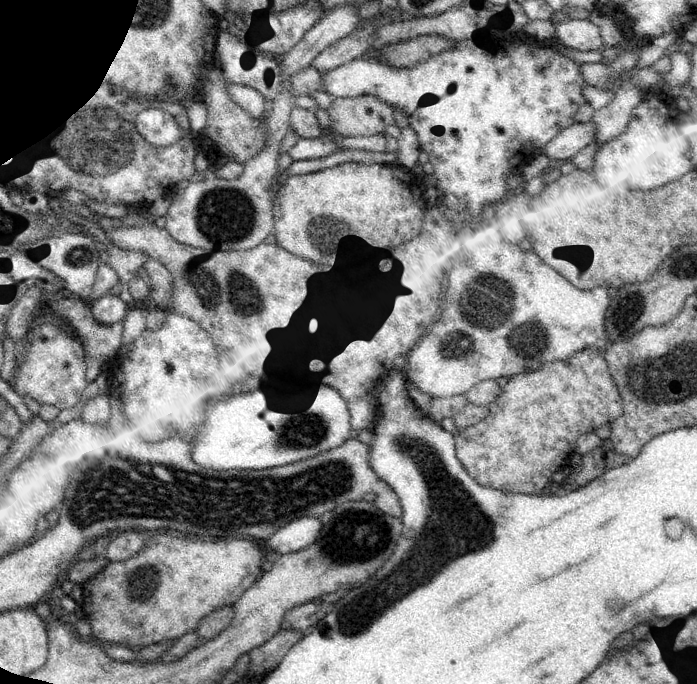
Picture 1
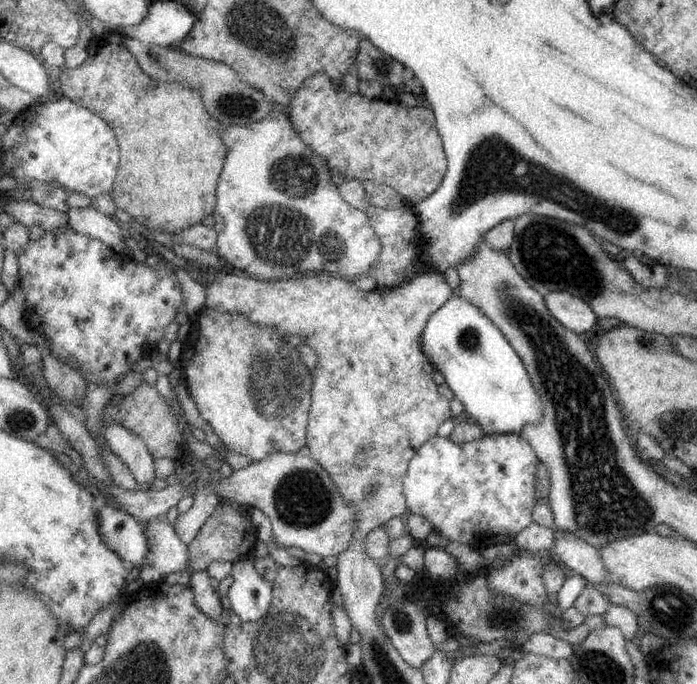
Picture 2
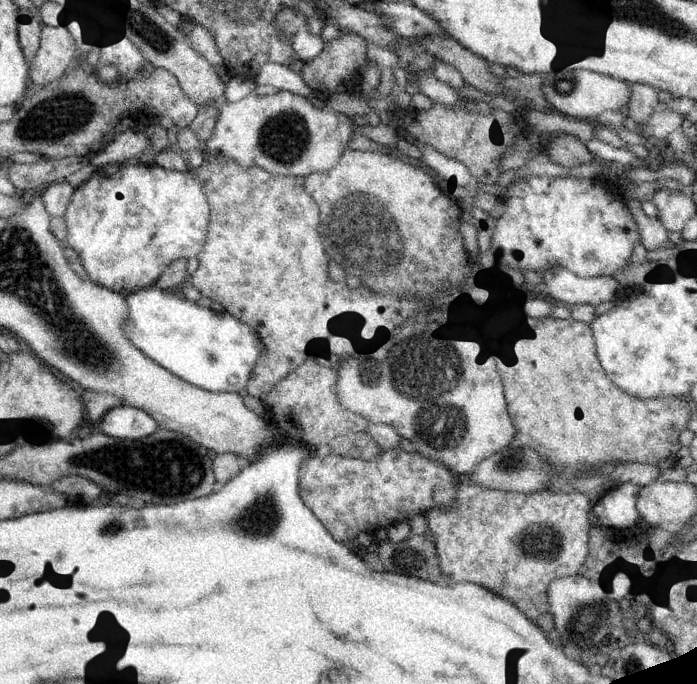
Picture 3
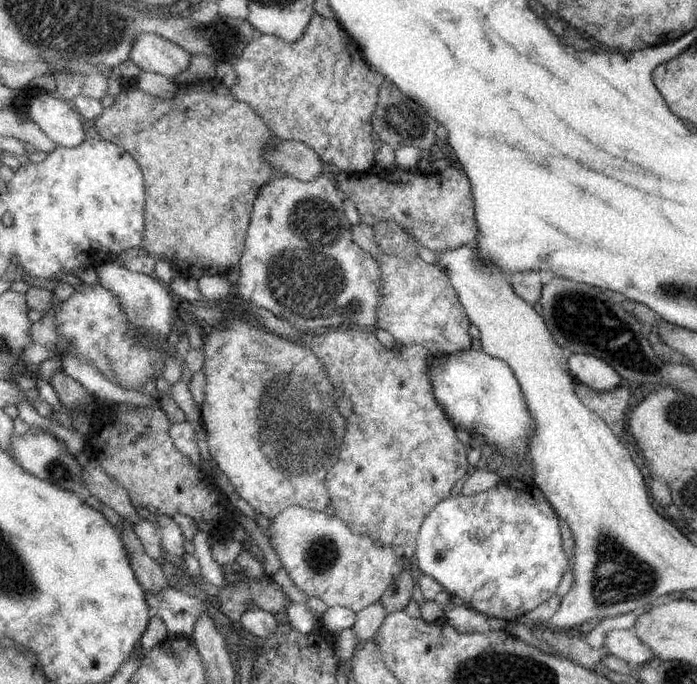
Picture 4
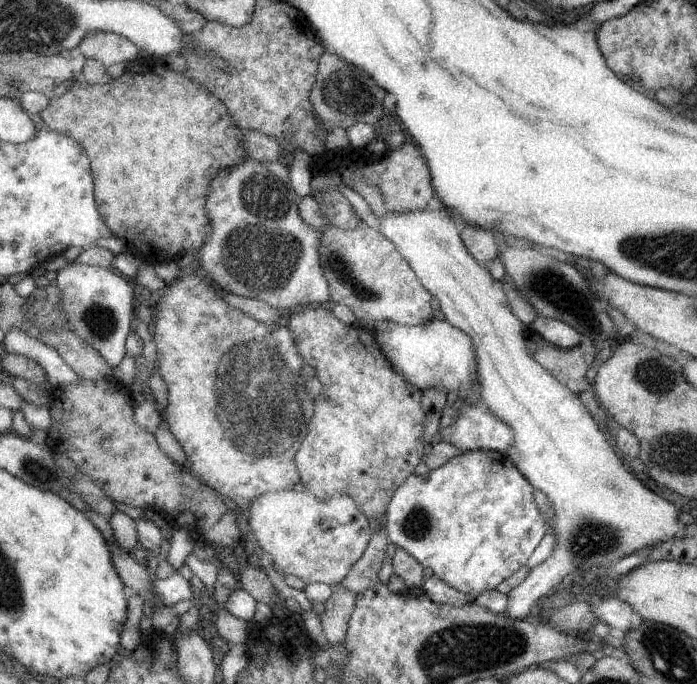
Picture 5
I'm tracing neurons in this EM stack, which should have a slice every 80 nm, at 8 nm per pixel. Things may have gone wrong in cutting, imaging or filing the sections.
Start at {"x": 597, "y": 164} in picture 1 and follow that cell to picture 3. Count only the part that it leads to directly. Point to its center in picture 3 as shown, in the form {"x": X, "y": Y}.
{"x": 657, "y": 341}

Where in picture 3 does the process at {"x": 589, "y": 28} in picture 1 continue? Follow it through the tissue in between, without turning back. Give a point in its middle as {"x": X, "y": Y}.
{"x": 674, "y": 210}

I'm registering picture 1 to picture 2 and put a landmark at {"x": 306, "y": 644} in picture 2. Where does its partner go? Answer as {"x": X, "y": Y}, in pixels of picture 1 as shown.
{"x": 91, "y": 159}

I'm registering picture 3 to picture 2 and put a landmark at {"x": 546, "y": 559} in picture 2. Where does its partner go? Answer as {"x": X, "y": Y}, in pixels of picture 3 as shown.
{"x": 43, "y": 190}

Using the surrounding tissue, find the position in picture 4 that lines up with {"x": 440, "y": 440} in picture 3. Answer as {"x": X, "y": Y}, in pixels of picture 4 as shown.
{"x": 324, "y": 212}

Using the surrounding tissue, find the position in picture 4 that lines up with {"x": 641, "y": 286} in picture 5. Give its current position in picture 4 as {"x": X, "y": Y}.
{"x": 684, "y": 328}

